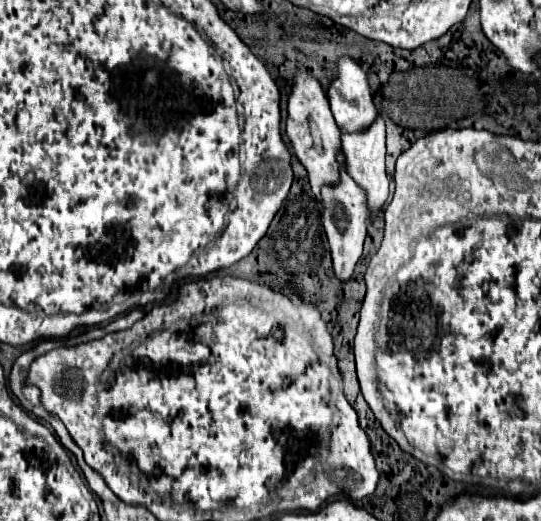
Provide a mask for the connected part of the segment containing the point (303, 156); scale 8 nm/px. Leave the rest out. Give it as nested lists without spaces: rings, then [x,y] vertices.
[[[297,71],[295,85],[289,95],[289,117],[285,123],[287,137],[291,141],[291,147],[299,161],[305,165],[311,181],[313,195],[321,201],[321,189],[333,187],[339,183],[339,161],[337,153],[341,151],[341,131],[333,119],[333,113],[329,109],[329,101],[325,97],[325,91],[321,89],[319,81],[313,79],[307,71]]]

